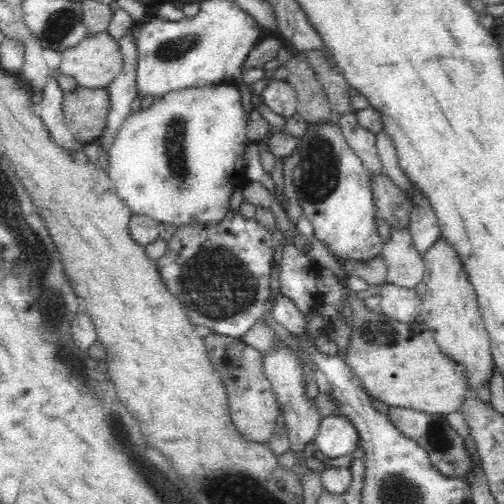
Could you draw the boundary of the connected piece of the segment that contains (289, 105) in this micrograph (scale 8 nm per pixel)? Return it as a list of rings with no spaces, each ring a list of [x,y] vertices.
[[[270,79],[268,86],[259,95],[261,102],[270,110],[286,118],[297,112],[297,95],[286,81]]]

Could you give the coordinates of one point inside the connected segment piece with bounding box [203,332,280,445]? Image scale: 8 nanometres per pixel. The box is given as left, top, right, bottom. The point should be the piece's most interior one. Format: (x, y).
(253, 408)

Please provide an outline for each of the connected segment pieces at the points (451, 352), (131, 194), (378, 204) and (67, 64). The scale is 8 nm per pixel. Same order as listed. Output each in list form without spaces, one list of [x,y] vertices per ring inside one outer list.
[[[443,237],[434,242],[423,254],[423,263],[425,264],[425,273],[423,279],[414,289],[422,303],[421,315],[424,317],[423,323],[432,331],[433,337],[440,347],[440,350],[454,362],[457,362],[463,368],[466,375],[468,390],[473,390],[475,395],[484,402],[490,402],[490,378],[494,374],[494,361],[492,349],[490,346],[490,337],[486,330],[483,318],[479,312],[474,288],[468,280],[463,264],[460,262],[456,251],[443,240]]]
[[[224,83],[200,86],[200,88],[172,90],[172,92],[164,94],[160,98],[155,98],[153,104],[146,110],[141,109],[133,114],[130,113],[124,119],[111,142],[112,146],[110,146],[110,152],[108,152],[108,172],[114,190],[124,203],[132,209],[132,214],[144,215],[159,223],[164,222],[174,225],[176,228],[192,221],[198,221],[202,225],[216,225],[217,222],[220,222],[225,217],[226,211],[230,210],[230,198],[234,189],[240,186],[243,187],[246,180],[244,156],[250,142],[246,137],[248,116],[242,109],[242,101],[240,99],[240,90],[236,86]]]
[[[386,173],[369,176],[376,217],[382,219],[392,228],[409,226],[412,212],[411,199]]]
[[[98,32],[84,38],[77,46],[60,52],[62,54],[58,70],[61,75],[75,79],[78,87],[86,89],[107,89],[122,70],[123,57],[115,40],[108,32]]]

